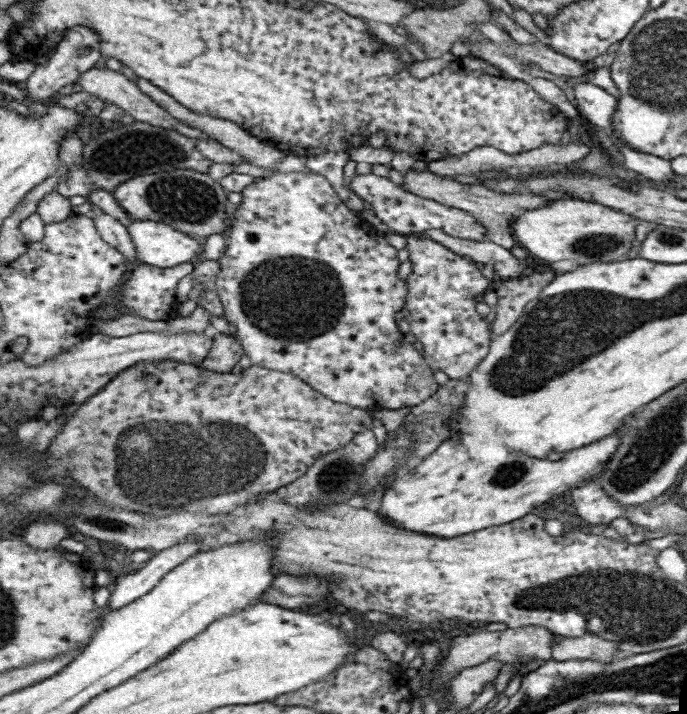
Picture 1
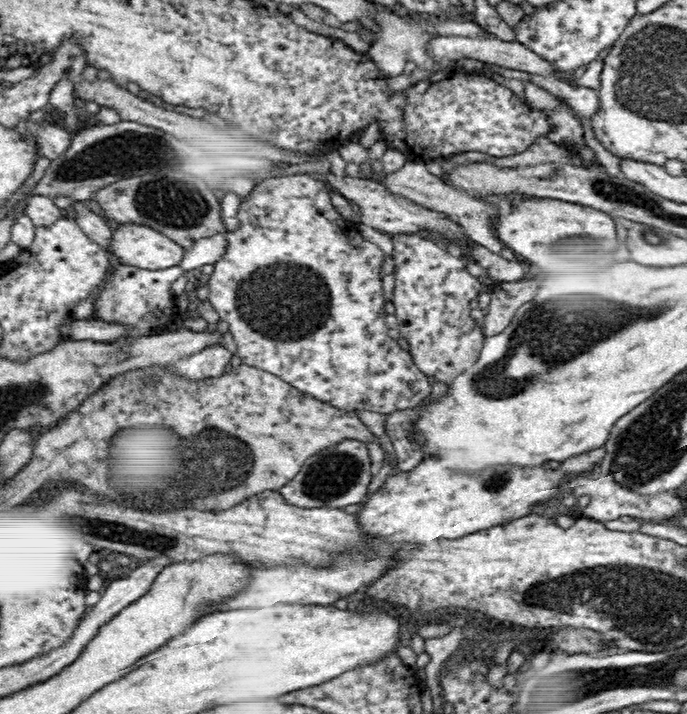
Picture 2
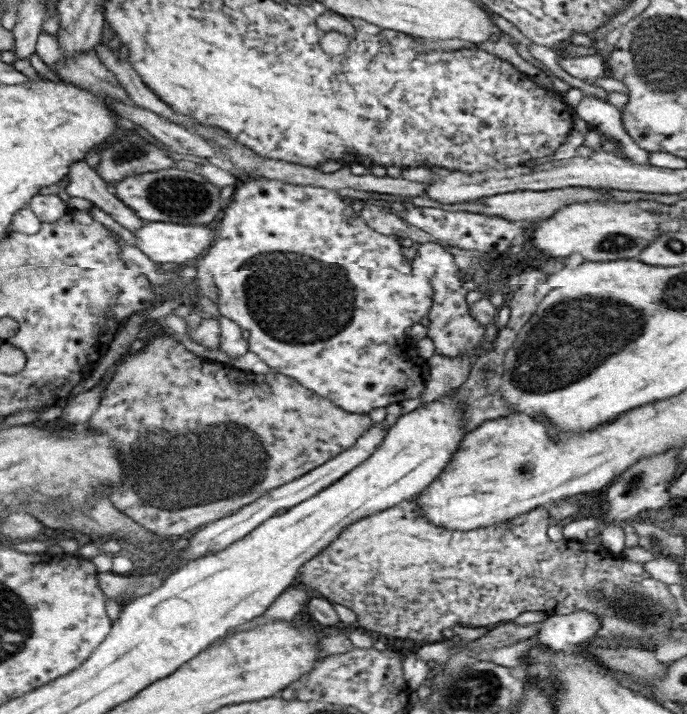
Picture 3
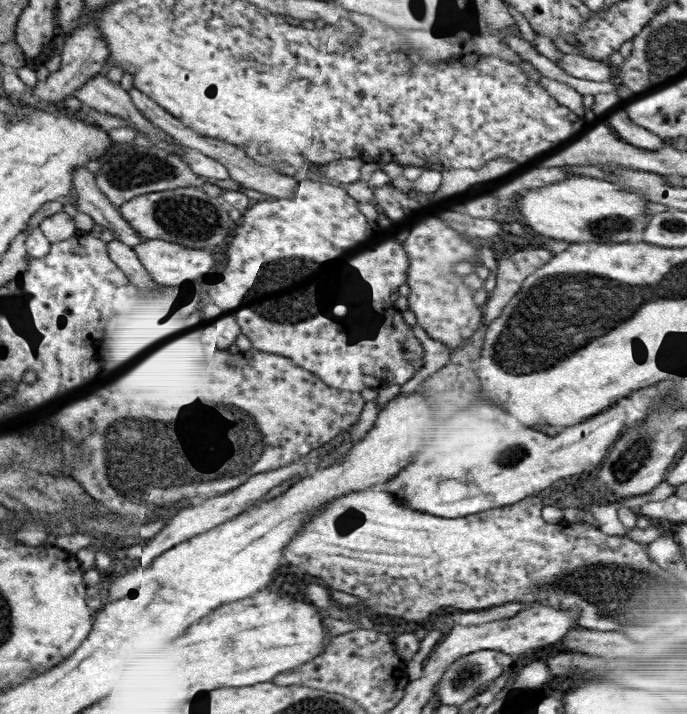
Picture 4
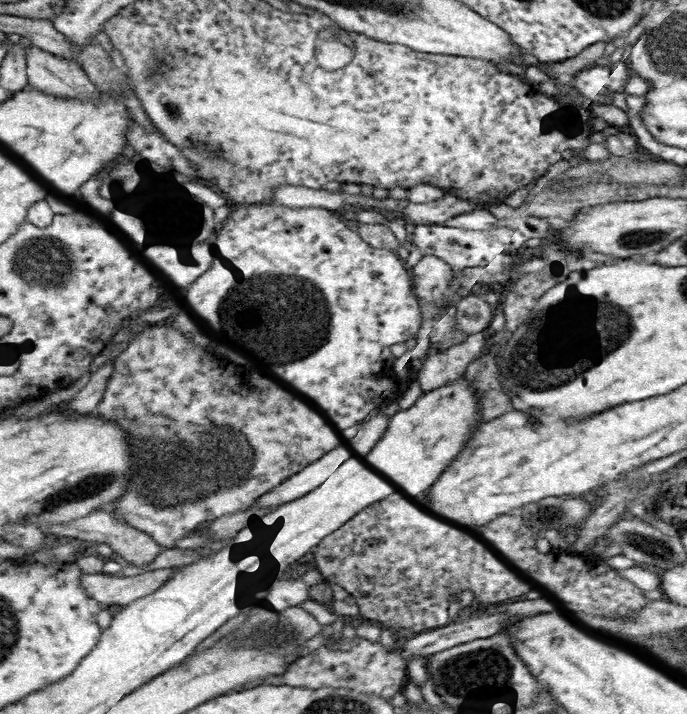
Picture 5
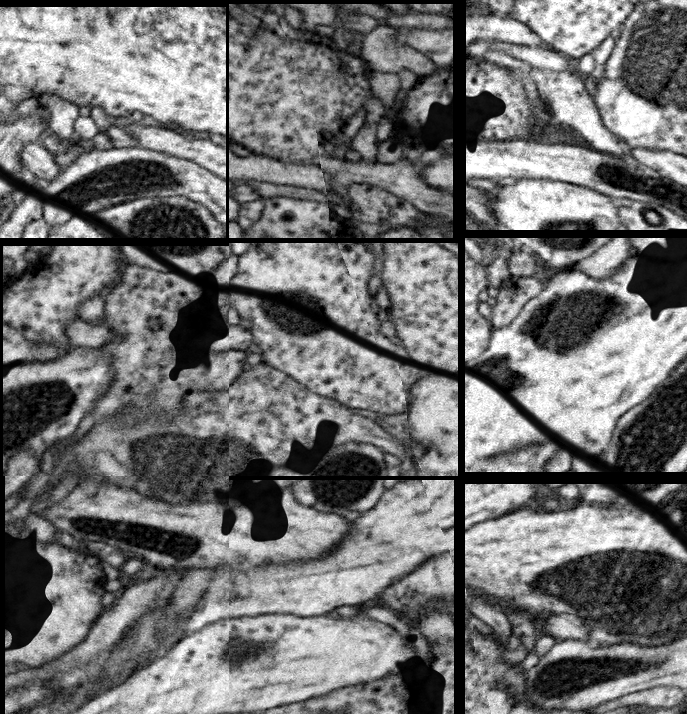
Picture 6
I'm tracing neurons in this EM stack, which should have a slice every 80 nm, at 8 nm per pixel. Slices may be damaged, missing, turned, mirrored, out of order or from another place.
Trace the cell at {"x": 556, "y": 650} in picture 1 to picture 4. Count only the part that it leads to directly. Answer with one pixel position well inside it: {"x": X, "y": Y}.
{"x": 605, "y": 644}

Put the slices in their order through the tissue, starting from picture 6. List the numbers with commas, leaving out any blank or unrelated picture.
6, 2, 1, 4, 3, 5

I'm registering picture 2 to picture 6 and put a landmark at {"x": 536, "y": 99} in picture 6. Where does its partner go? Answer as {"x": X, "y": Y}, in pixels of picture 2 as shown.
{"x": 525, "y": 117}

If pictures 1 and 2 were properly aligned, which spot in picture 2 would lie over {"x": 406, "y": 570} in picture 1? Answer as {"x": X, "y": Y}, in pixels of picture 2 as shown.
{"x": 415, "y": 567}

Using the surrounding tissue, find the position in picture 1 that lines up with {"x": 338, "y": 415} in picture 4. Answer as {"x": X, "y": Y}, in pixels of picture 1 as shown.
{"x": 339, "y": 432}

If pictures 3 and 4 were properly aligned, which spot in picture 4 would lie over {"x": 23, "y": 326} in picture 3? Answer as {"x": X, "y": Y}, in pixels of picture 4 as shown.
{"x": 21, "y": 351}

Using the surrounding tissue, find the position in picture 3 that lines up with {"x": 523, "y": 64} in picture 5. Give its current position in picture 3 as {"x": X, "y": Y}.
{"x": 525, "y": 51}

